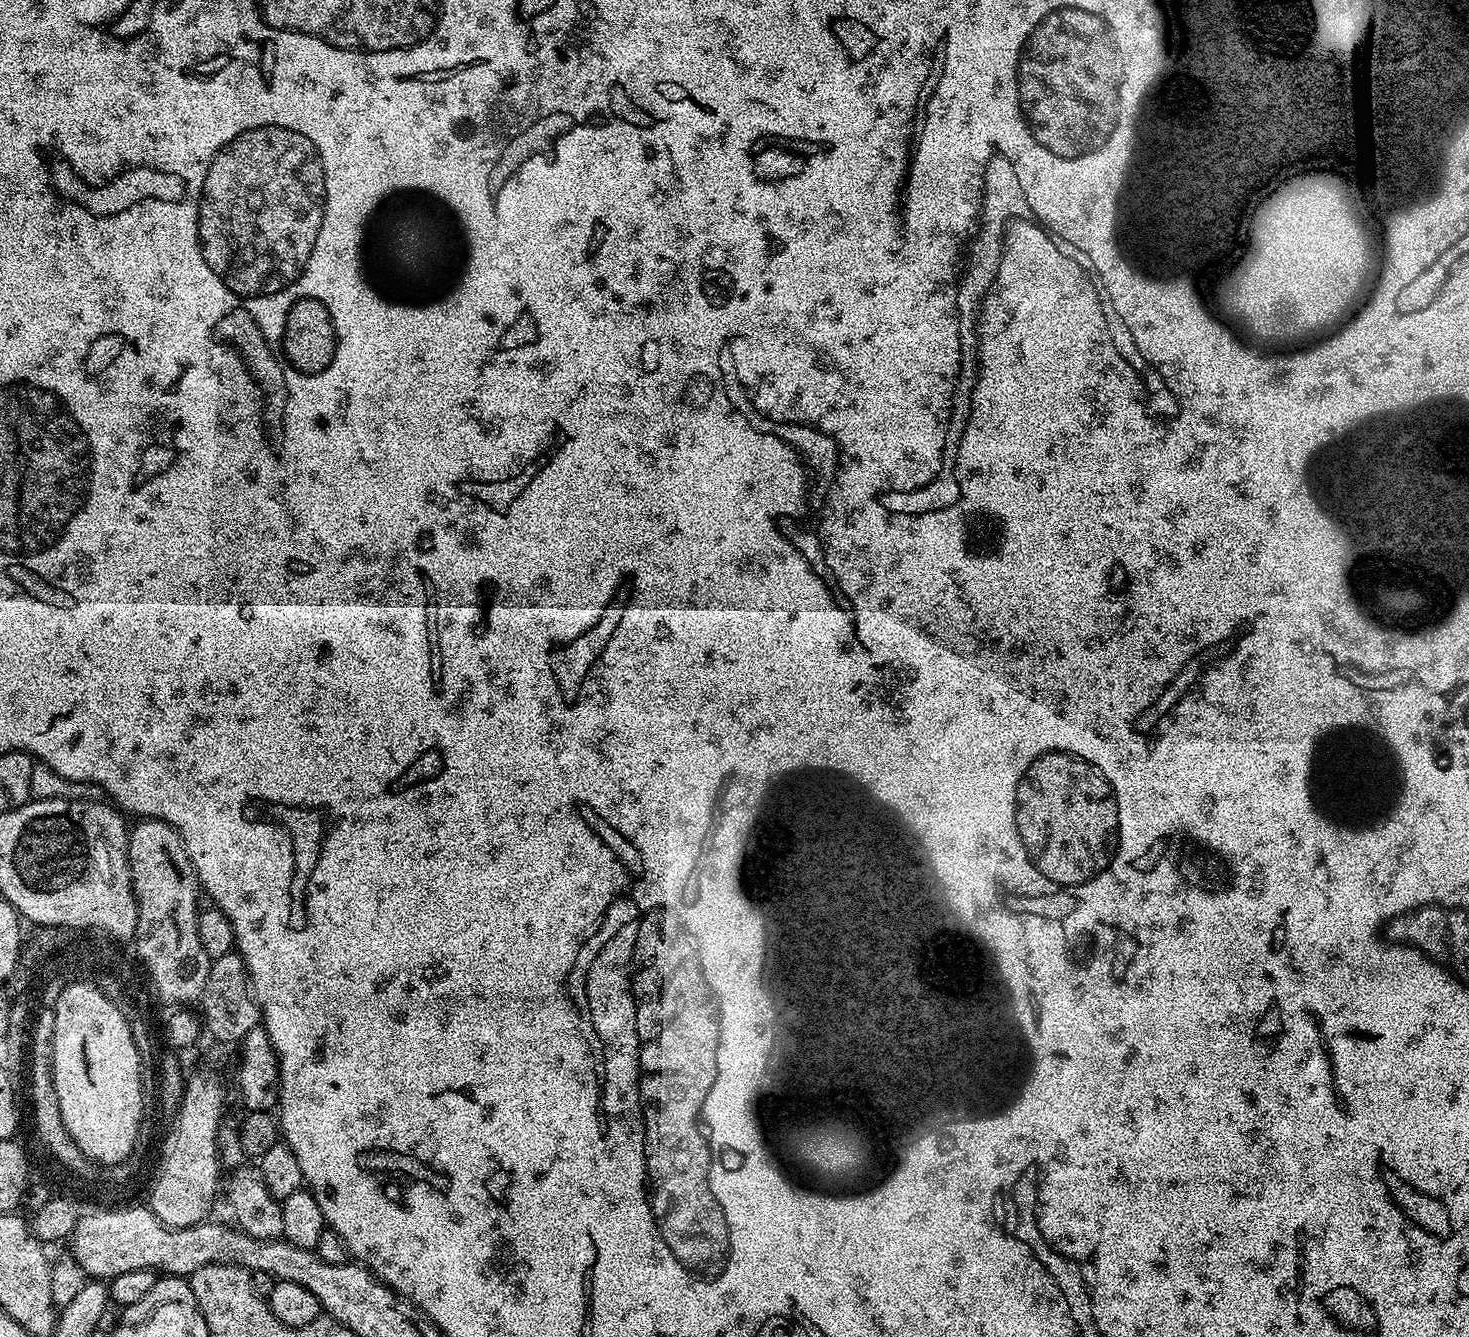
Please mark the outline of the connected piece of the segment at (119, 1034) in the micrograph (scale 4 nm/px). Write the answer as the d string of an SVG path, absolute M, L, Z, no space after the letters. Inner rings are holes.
M92 982L82 986L69 986L64 992L58 1017L58 1058L53 1062L54 1085L58 1092L62 1122L78 1150L89 1161L97 1160L100 1166L123 1165L136 1144L140 1132L140 1119L144 1116L144 1092L146 1084L140 1081L140 1053L134 1041L129 1039L130 1026L126 1022L121 1005L95 988Z

